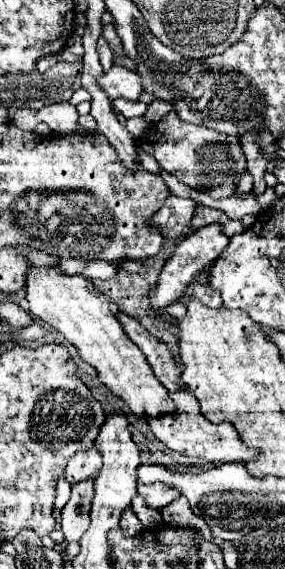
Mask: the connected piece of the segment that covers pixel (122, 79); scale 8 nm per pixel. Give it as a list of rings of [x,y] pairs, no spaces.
[[[112,66],[96,82],[102,90],[106,90],[106,94],[110,94],[110,100],[126,98],[130,102],[136,102],[142,92],[142,86],[138,86],[138,74],[130,72],[124,66]]]

